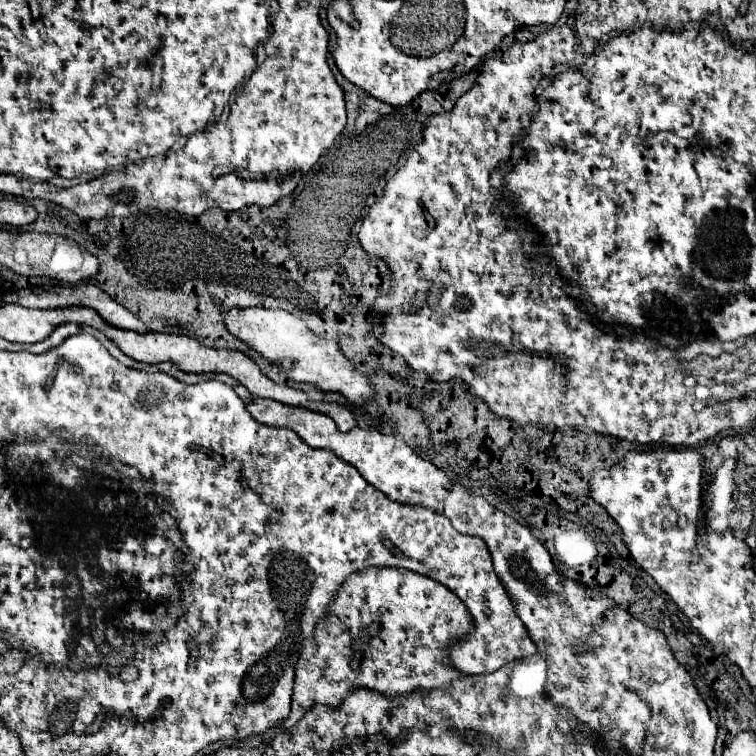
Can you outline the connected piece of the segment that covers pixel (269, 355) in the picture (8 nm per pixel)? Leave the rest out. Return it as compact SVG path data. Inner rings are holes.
M247 307L247 309L231 309L223 315L227 329L245 341L249 347L259 351L265 359L275 363L281 371L289 375L289 379L297 383L309 383L321 391L335 391L343 395L353 405L363 405L375 397L373 383L369 375L361 373L353 361L349 361L339 343L335 339L325 339L315 335L303 319L289 311L281 309L265 309L265 307Z

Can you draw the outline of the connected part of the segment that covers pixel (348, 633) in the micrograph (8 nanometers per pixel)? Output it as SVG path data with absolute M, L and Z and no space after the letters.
M369 567L351 573L335 595L337 597L331 599L331 607L325 613L325 619L315 625L311 637L307 637L301 645L299 659L295 665L291 715L279 725L275 725L275 729L271 729L269 735L283 729L293 729L295 723L305 715L305 711L315 703L327 703L333 707L339 705L353 687L367 687L387 697L395 697L411 693L417 687L447 687L451 679L461 677L459 671L445 663L445 645L449 645L451 641L455 641L471 629L471 615L445 585L407 569Z

